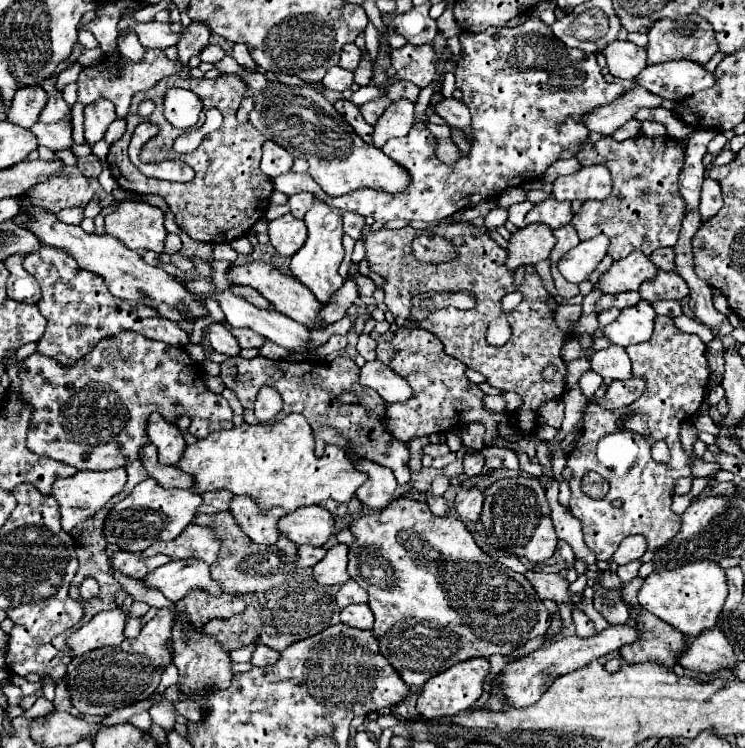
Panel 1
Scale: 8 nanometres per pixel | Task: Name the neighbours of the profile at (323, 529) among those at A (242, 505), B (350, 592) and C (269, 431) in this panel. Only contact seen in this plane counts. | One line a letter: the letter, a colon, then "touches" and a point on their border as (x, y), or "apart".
A: touches (277, 523)
B: apart
C: touches (304, 505)

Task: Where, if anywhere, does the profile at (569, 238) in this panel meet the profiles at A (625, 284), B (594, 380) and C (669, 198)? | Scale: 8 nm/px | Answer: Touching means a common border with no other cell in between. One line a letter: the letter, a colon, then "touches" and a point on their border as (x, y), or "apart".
A: apart
B: apart
C: touches (575, 230)

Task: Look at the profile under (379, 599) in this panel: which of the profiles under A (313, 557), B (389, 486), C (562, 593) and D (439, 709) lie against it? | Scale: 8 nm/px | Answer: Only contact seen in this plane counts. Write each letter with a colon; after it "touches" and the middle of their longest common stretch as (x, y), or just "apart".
A: apart
B: touches (386, 506)
C: touches (533, 587)
D: touches (452, 666)

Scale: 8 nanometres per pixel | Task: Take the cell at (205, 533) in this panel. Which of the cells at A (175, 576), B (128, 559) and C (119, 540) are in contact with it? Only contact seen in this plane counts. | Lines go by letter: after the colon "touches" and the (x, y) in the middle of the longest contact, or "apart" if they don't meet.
A: touches (193, 557)
B: touches (156, 554)
C: touches (168, 540)

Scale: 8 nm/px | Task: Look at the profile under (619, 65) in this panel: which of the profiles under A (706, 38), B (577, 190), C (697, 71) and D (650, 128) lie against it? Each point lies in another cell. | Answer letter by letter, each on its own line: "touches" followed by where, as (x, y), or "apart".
A: touches (646, 57)
B: apart
C: touches (641, 71)
D: apart

